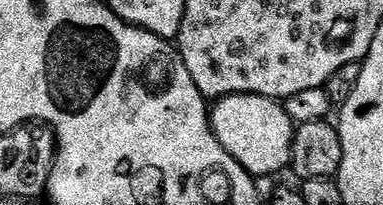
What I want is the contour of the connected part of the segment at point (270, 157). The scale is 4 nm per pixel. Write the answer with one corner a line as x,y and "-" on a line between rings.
225,95
222,99
218,100
213,107
213,126
215,128
215,134
219,136
219,142
235,156
235,159
243,166
247,171
251,172
256,177
262,177
262,175
271,175
274,171
283,171
291,163
291,150
296,150
297,147
297,123
296,120
291,118
290,110
280,100
270,99
268,95

